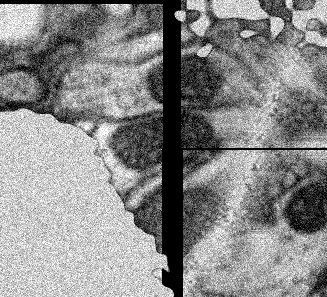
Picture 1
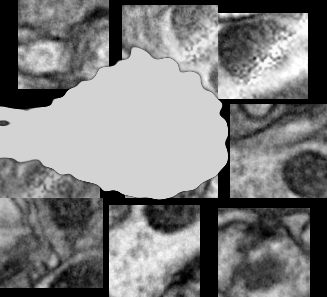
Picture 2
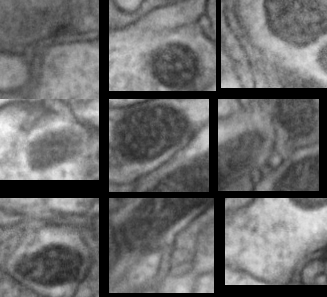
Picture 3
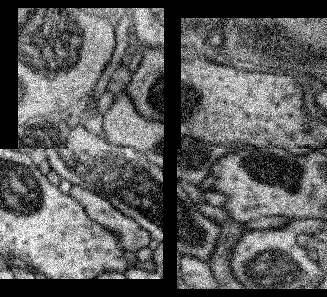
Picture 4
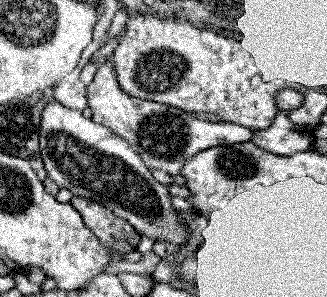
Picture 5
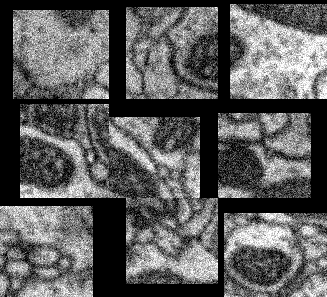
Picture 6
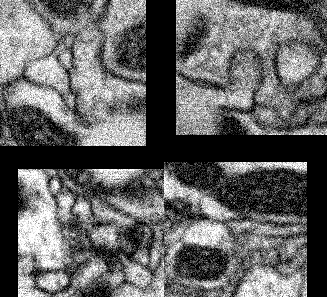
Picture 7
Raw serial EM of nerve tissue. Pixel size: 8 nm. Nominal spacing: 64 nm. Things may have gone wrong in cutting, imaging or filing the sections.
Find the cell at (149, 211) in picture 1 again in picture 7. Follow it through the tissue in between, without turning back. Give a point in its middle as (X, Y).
(54, 139)

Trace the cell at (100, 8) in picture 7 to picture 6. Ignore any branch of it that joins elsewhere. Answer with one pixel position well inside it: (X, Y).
(173, 17)

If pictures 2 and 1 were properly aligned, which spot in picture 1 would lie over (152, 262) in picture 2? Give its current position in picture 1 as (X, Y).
(296, 264)

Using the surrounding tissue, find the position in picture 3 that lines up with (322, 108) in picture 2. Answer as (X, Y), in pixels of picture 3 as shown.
(192, 1)

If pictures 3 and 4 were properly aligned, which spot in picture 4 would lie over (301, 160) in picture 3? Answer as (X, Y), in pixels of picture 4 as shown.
(19, 165)

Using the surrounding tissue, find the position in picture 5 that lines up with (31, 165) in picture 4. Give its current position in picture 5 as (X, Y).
(28, 169)

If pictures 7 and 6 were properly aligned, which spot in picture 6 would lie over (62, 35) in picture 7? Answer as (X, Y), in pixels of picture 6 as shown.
(139, 37)

